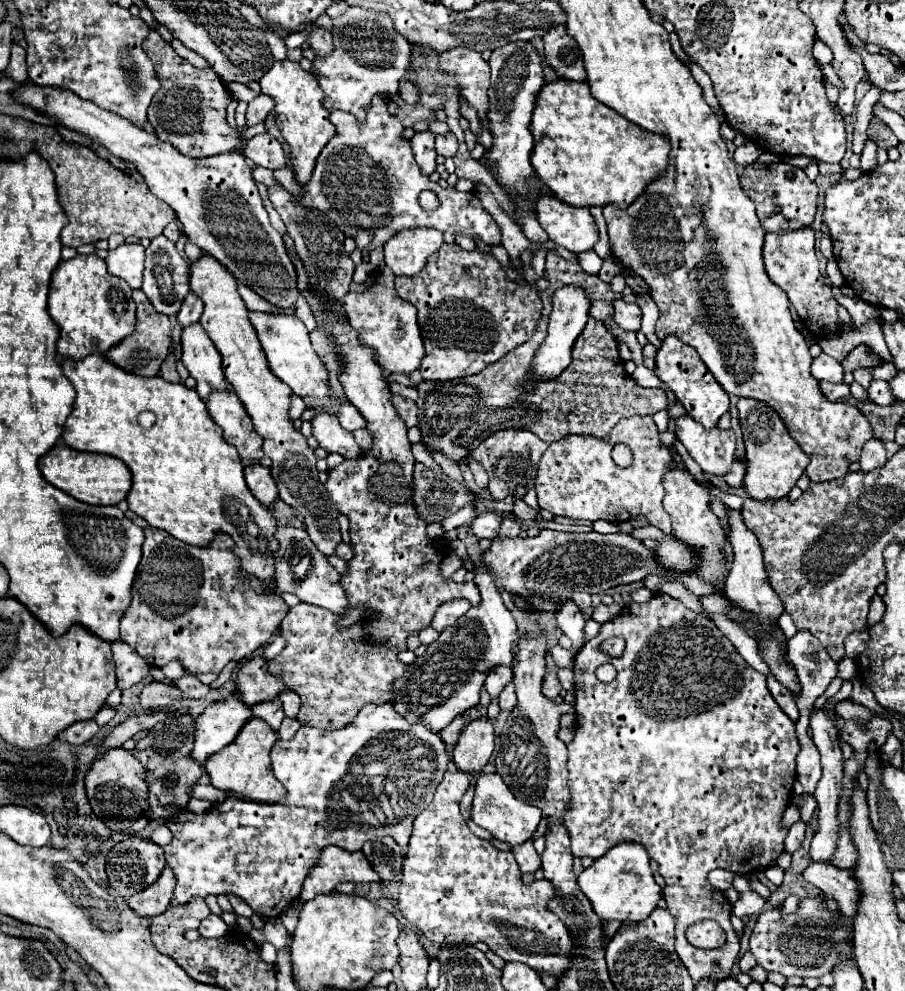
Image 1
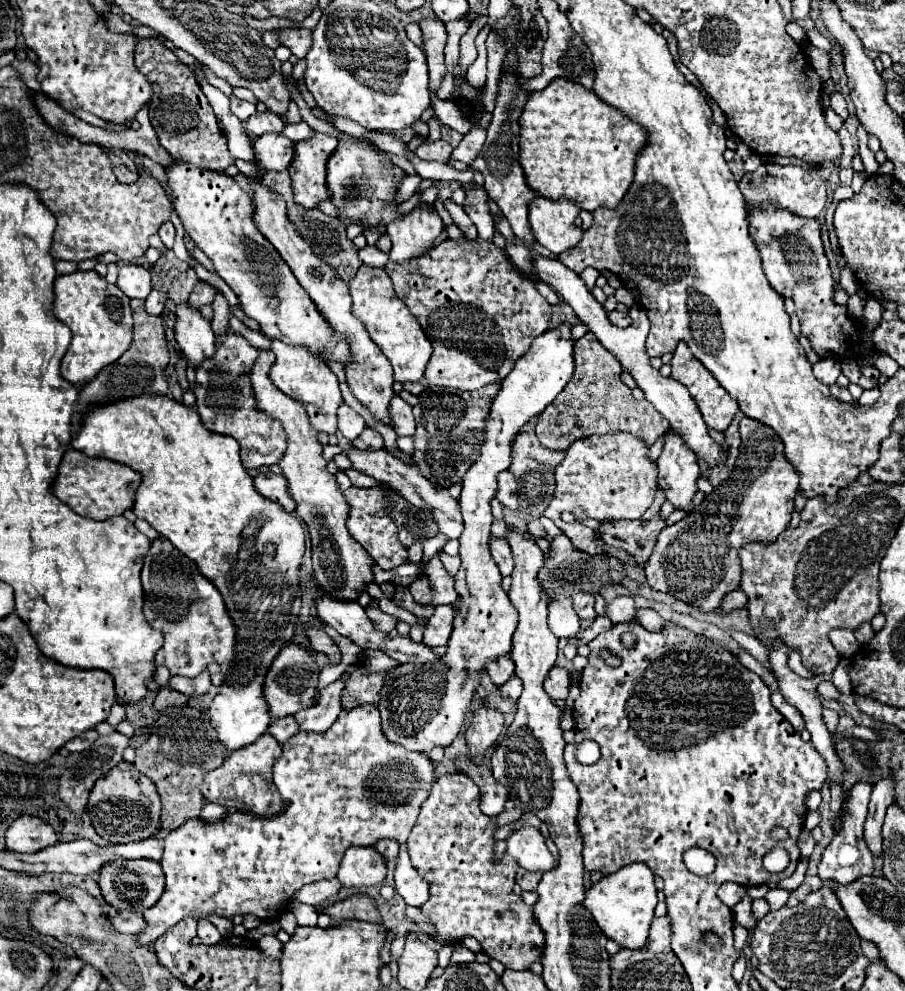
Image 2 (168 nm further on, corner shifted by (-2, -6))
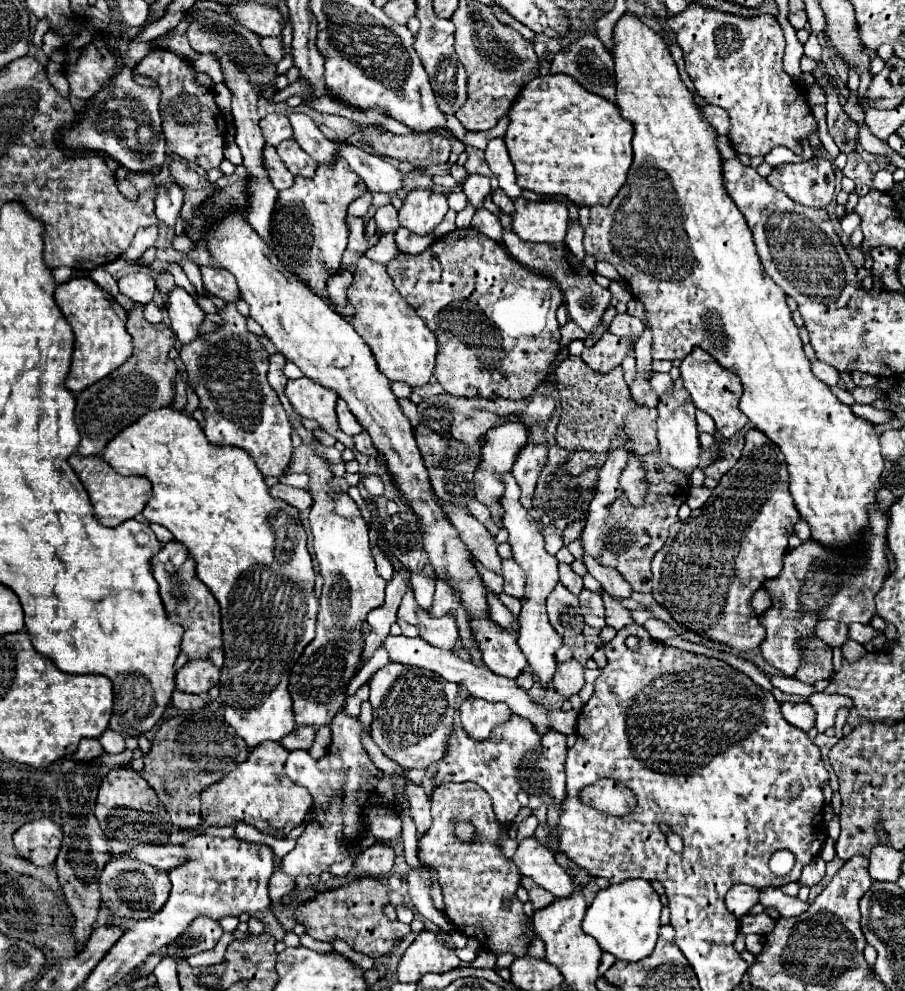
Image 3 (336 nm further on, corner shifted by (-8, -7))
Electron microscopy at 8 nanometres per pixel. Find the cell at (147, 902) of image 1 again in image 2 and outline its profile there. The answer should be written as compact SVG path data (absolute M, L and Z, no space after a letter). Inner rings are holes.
M118 911L112 919L110 919L110 923L112 923L112 927L114 927L114 931L118 931L118 933L140 933L142 929L144 929L144 925L146 925L146 921L140 917L140 915L134 915L134 913L130 913L130 911Z

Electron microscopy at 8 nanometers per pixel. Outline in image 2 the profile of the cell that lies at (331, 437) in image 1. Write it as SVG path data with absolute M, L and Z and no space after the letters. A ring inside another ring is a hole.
M352 447L348 451L348 457L354 465L356 471L362 471L374 479L378 479L380 483L386 483L392 491L396 491L398 495L402 495L408 503L412 503L414 507L418 509L424 509L432 515L432 519L436 521L440 533L448 535L450 539L458 539L464 525L462 525L462 515L460 515L460 507L458 507L458 501L448 493L448 489L436 489L420 471L418 467L402 461L402 459L396 459L394 455L390 455L386 449L380 449L380 451L360 451L356 447Z

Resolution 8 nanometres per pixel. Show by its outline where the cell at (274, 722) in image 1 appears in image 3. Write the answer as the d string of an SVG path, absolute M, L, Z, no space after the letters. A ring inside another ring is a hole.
M296 726L288 736L282 738L282 746L288 750L296 750L296 748L304 748L308 750L312 746L316 728L312 726Z

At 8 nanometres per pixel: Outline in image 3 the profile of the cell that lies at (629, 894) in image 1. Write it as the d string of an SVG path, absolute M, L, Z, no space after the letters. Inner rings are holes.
M624 880L620 884L610 884L606 890L600 890L596 894L592 906L586 910L582 930L596 938L604 952L614 954L618 960L636 962L650 956L656 946L660 910L660 896L648 880Z

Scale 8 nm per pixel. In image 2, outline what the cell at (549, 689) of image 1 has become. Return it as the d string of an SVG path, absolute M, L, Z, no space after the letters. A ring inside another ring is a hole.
M552 667L544 681L544 689L552 699L566 699L570 689L570 671L562 667Z

